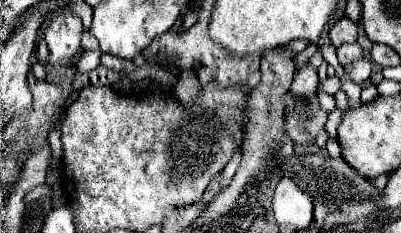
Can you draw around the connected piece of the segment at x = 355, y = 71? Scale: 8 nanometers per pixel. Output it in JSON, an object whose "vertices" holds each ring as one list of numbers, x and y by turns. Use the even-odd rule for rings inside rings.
{"vertices":[[361,59,361,61,355,61,353,65,347,65,345,71,347,71,349,79,353,79,355,83,361,85,361,83,367,81,369,75,371,75,371,63,369,63,367,59]]}

